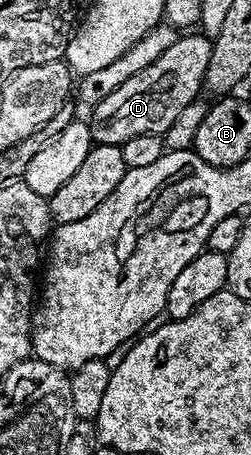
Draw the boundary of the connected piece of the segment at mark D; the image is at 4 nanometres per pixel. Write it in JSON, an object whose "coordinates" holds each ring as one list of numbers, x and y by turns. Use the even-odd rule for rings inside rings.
{"coordinates":[[188,33,179,37,153,64,134,73,101,103,93,106,90,111,93,144,119,147,126,141,139,139,141,135,163,136,164,131,174,125,178,113,182,113,186,105,197,102,199,95,196,94,202,91,210,62,212,42,203,33]]}

